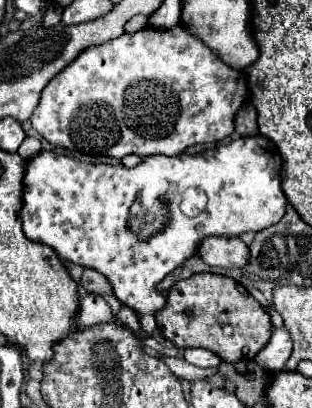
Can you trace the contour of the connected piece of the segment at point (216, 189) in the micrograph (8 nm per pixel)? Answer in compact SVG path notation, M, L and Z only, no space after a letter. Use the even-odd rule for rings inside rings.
M262 135L240 137L228 145L208 149L198 155L180 153L174 157L144 157L140 165L132 169L124 165L86 163L54 151L40 151L32 159L26 159L20 217L28 239L52 247L62 259L102 273L110 281L114 297L136 311L142 331L152 333L156 329L156 311L166 305L166 295L158 289L158 285L166 275L198 253L202 239L212 235L238 237L248 231L256 233L282 219L286 211L286 195L280 187L280 169L282 157L278 149L272 149L270 141ZM154 201L162 201L162 205L166 205L170 221L162 225L162 233L154 233L154 237L146 237L144 241L144 237L134 237L134 233L130 233L130 209L134 209L134 205L154 205Z

